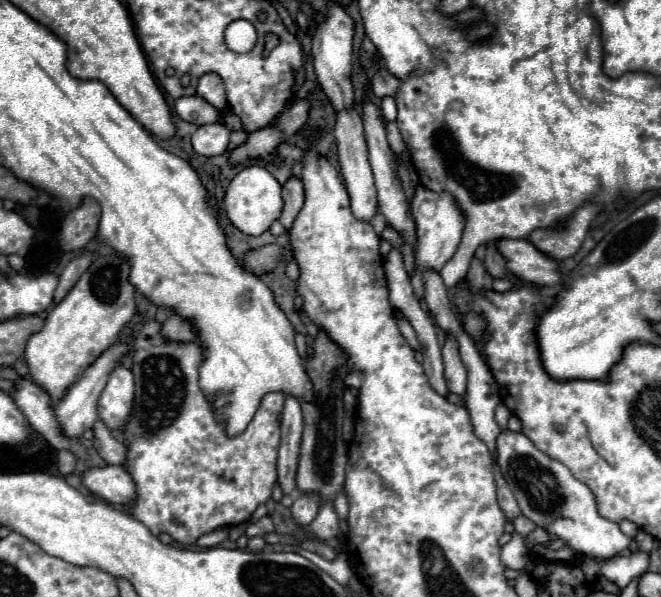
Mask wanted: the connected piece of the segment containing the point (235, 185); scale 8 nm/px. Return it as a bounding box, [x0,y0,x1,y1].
[224,165,282,235]

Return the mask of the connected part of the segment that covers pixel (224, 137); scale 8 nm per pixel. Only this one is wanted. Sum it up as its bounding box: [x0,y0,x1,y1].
[192,123,230,157]

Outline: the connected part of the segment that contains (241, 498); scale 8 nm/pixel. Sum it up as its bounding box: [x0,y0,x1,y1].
[122,321,286,545]

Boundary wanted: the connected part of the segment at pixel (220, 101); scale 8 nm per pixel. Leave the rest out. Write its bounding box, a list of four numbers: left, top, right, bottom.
[196,73,228,111]

